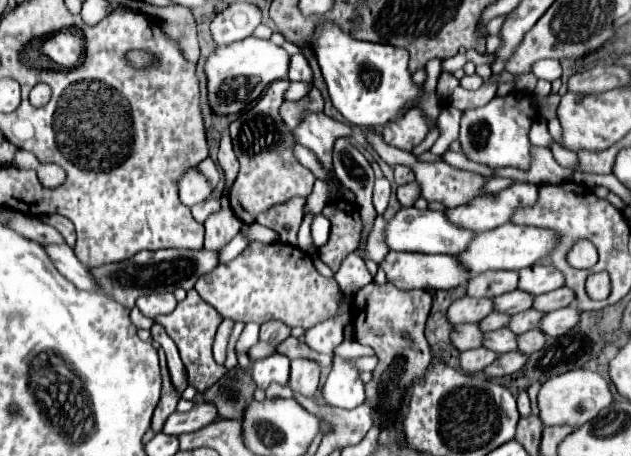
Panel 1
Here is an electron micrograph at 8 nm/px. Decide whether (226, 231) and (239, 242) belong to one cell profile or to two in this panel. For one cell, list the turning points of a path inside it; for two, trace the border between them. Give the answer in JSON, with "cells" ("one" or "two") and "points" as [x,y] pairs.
{"cells":"two","points":[[219,253],[240,233]]}

